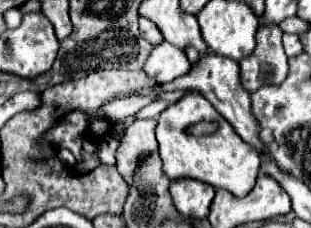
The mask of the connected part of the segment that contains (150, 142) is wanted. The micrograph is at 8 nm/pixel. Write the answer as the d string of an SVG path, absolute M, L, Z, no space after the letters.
M155 119L133 121L125 131L121 149L117 149L117 171L123 175L123 179L129 185L133 180L133 171L135 171L137 159L141 155L151 153L151 151L158 151L155 125L157 125Z

